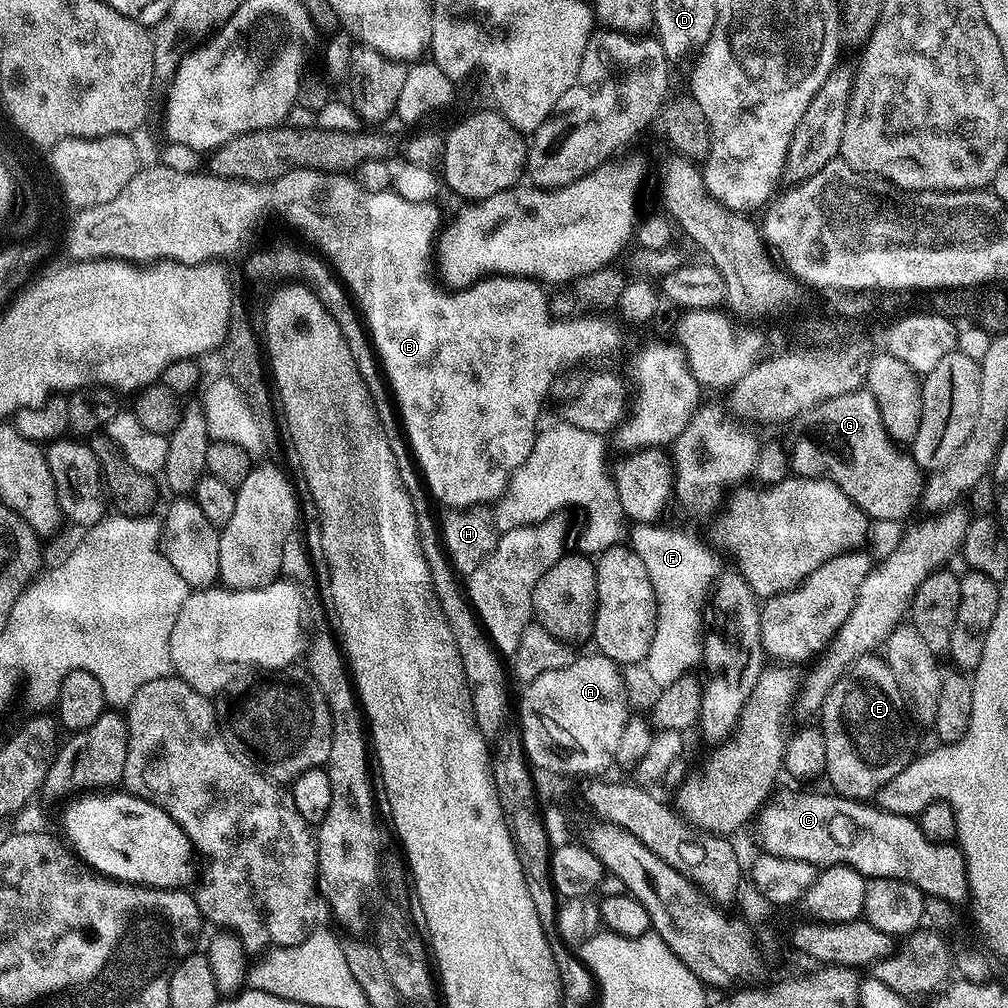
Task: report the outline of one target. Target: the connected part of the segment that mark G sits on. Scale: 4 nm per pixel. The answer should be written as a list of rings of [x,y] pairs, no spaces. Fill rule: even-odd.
[[[862,386],[856,392],[841,394],[838,398],[830,398],[818,406],[814,406],[808,412],[803,412],[795,421],[794,427],[796,427],[796,433],[792,436],[792,446],[790,444],[790,468],[795,475],[834,482],[864,511],[869,521],[872,522],[876,522],[876,520],[904,520],[915,510],[916,504],[918,508],[924,495],[925,473],[916,465],[916,459],[893,440],[891,434],[886,430],[886,426],[882,426],[882,414],[878,414],[878,402],[874,402],[874,394],[870,394],[867,387]]]

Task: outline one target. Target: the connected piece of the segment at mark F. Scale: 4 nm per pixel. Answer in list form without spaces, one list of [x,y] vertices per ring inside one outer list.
[[[660,522],[633,523],[630,528],[630,547],[638,558],[642,558],[646,574],[650,574],[650,586],[654,586],[656,629],[654,642],[650,642],[646,667],[649,678],[660,690],[689,675],[692,667],[701,663],[706,609],[710,604],[710,593],[722,571],[721,557],[715,547],[707,548],[698,537],[678,528],[663,528],[662,525]]]

